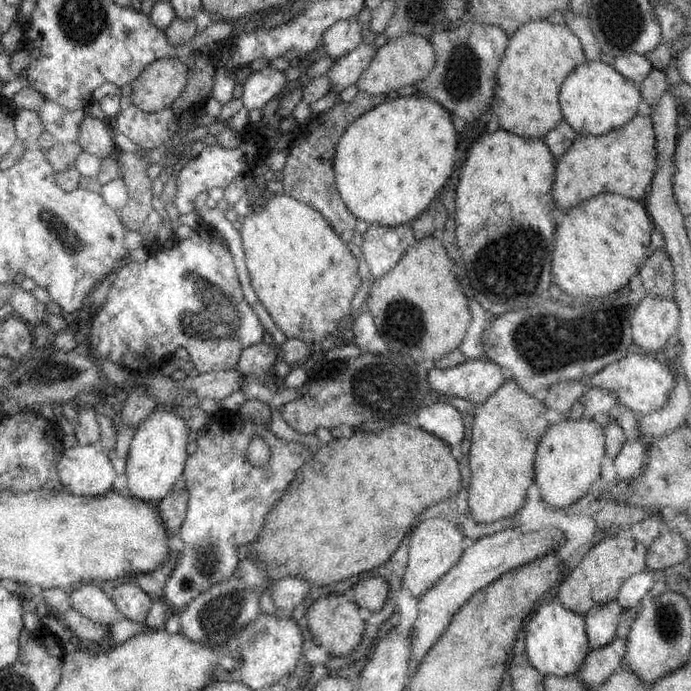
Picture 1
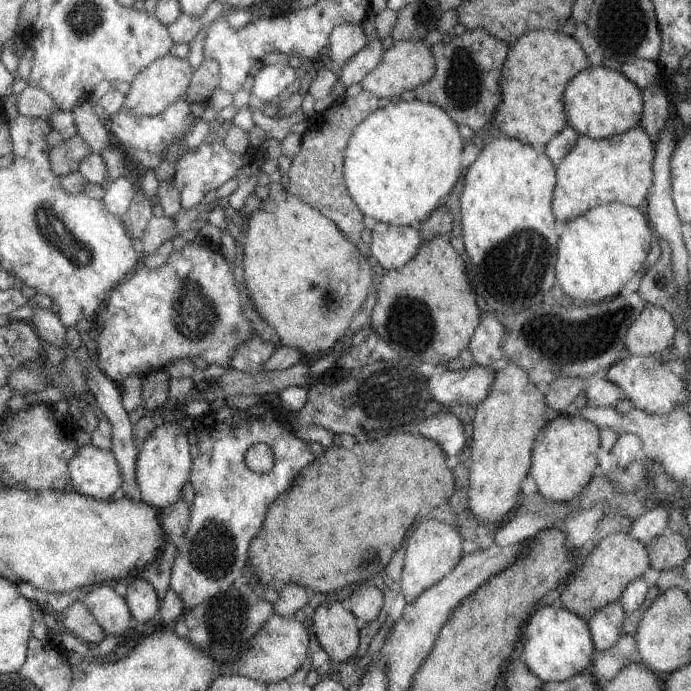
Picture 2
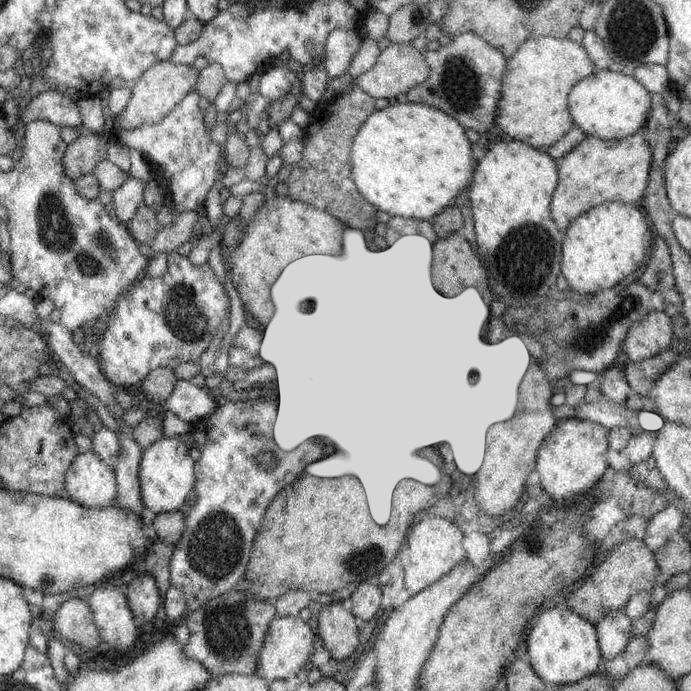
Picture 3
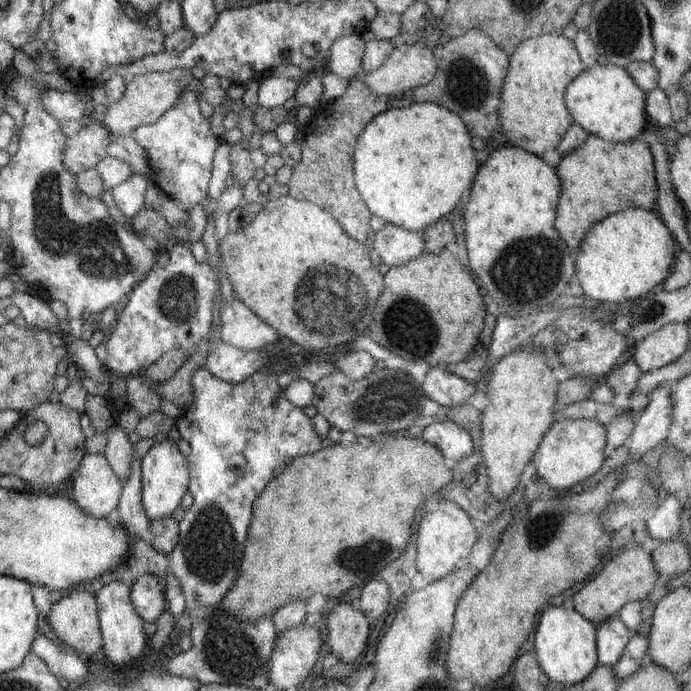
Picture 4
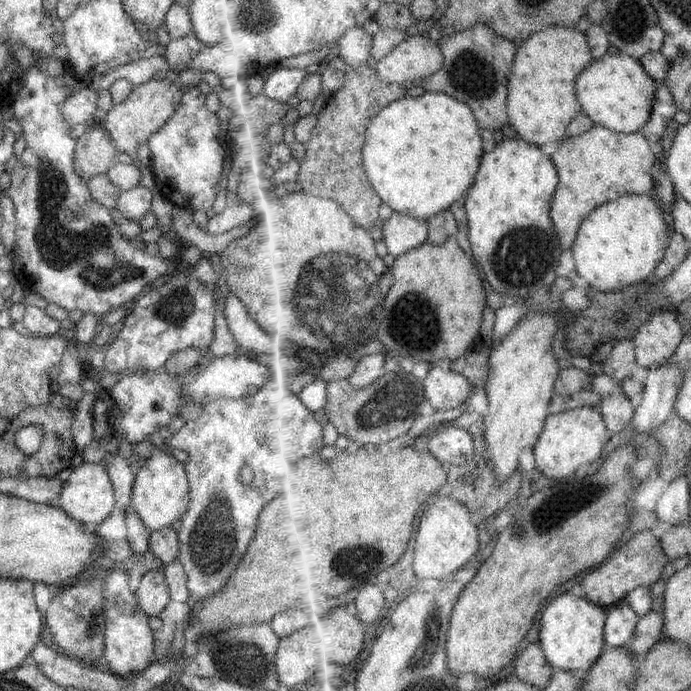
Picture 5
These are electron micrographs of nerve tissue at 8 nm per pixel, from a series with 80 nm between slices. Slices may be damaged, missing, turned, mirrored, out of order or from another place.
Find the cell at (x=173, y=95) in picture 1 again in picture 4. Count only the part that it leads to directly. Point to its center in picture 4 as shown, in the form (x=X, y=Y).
(x=145, y=98)

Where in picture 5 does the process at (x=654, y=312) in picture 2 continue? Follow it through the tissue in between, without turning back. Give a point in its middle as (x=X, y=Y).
(x=653, y=345)

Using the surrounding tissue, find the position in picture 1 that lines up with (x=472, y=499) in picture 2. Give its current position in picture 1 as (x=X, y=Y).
(x=479, y=494)

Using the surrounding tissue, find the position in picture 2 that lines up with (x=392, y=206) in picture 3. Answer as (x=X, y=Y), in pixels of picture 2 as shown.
(x=384, y=209)

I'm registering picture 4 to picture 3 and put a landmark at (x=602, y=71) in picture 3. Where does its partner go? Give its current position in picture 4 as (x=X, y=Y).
(x=589, y=69)

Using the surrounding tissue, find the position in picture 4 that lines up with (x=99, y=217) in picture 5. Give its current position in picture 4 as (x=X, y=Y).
(x=98, y=210)

